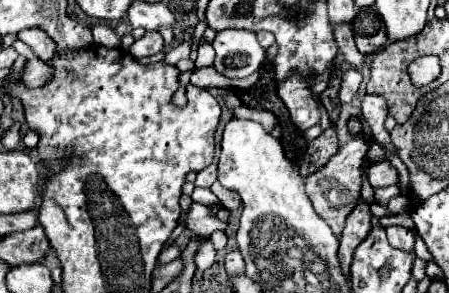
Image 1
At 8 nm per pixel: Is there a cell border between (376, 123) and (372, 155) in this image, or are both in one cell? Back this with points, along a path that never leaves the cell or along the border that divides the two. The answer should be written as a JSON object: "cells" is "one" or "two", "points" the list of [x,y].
{"cells":"two","points":[[368,134],[372,135],[375,141],[379,145],[381,145],[382,148],[386,151]]}

